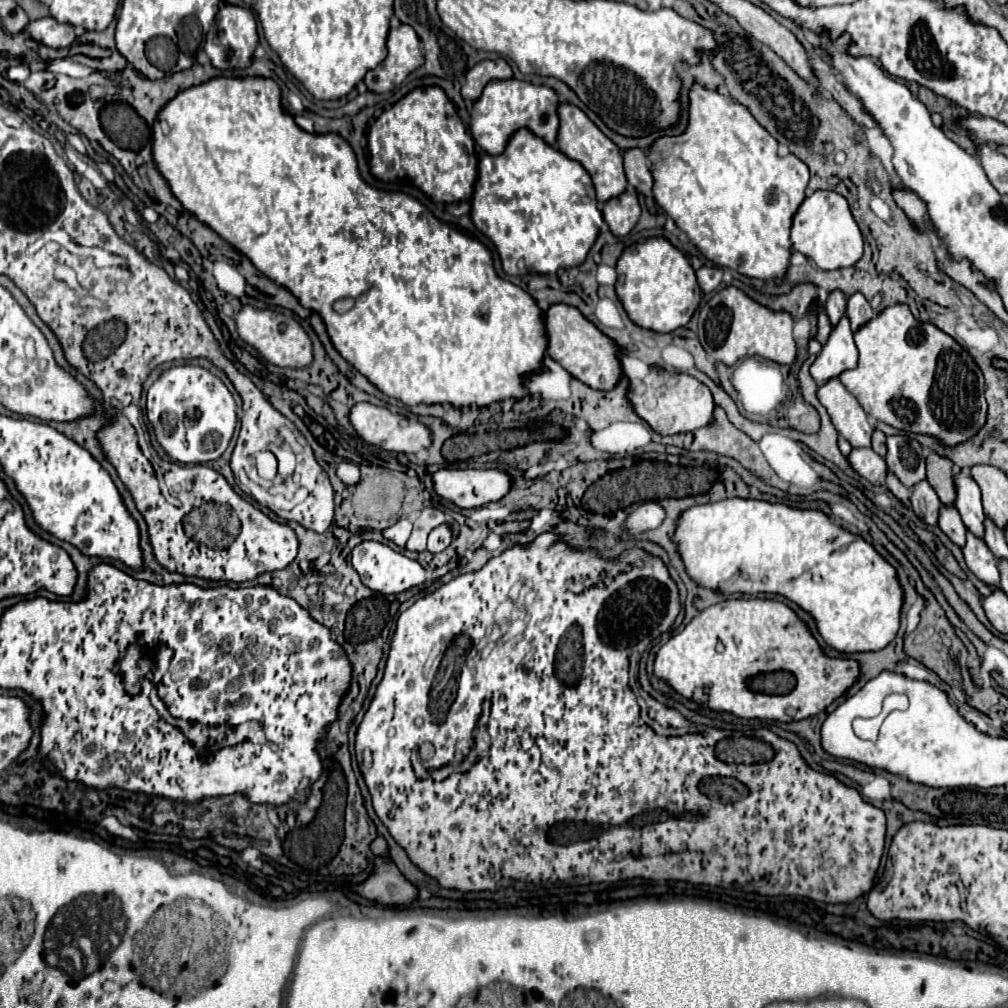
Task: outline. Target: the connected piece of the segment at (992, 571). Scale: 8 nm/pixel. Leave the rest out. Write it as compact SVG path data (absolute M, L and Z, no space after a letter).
M967 532L967 546L963 548L963 556L965 556L969 570L981 582L985 582L989 586L999 586L997 560L991 554L991 550L987 550L987 544L981 538L975 538L971 532Z

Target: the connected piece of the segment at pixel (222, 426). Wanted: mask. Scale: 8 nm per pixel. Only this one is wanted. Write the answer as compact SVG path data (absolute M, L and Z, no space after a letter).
M175 366L165 370L147 394L147 418L159 446L183 464L205 464L225 452L237 424L235 410L235 400L225 384L201 366Z

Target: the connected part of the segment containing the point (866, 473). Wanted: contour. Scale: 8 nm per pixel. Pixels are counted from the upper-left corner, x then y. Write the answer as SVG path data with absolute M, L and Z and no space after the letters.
M873 448L867 450L851 450L849 454L849 462L853 466L853 470L863 476L865 480L869 480L875 486L885 486L885 476L887 476L887 464L885 460L873 452Z

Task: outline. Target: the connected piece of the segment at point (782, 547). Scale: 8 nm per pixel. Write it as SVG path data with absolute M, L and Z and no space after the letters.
M725 498L725 500L719 500L719 502L699 504L699 506L691 506L691 508L683 510L681 516L677 518L677 526L675 526L675 532L673 532L673 542L677 546L677 552L679 552L679 556L683 560L683 564L685 564L685 572L691 576L691 580L697 582L697 586L703 586L703 588L709 588L709 590L717 590L723 596L737 594L737 592L739 594L765 592L765 594L785 596L787 600L795 602L799 608L803 608L805 612L809 612L815 618L819 636L833 650L847 652L847 654L851 654L851 652L867 652L867 650L881 650L895 638L895 634L899 630L899 614L901 614L903 590L901 590L901 586L897 582L895 568L887 560L883 560L869 542L865 542L861 536L853 536L851 532L845 532L843 528L833 524L821 510L797 510L797 508L789 508L785 504L769 504L769 502L763 502L763 500Z

